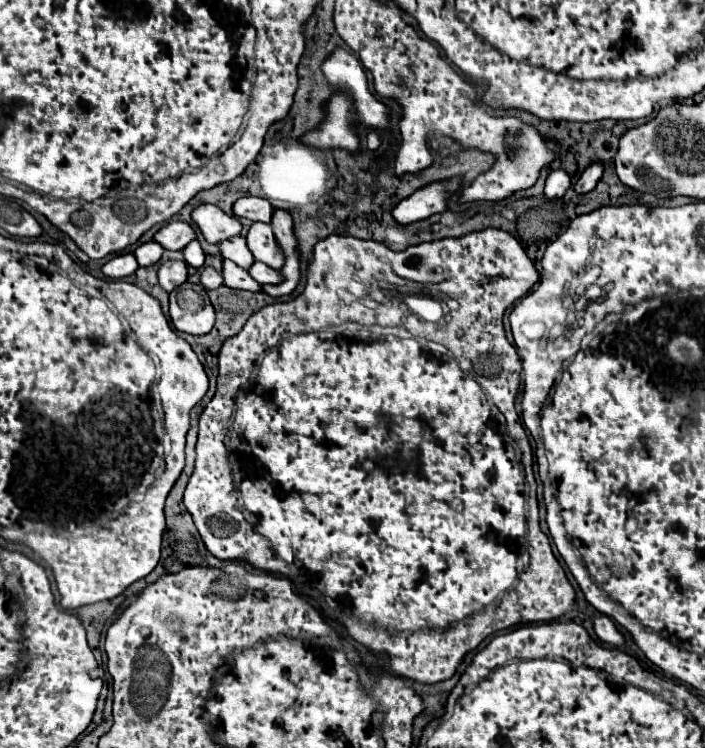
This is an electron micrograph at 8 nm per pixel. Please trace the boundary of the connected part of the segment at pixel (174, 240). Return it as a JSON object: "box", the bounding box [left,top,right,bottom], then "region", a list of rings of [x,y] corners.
{"box":[154,221,196,251],"region":[[[172,221],[154,235],[154,241],[168,251],[182,251],[192,239],[196,239],[196,235],[192,227],[184,221]]]}

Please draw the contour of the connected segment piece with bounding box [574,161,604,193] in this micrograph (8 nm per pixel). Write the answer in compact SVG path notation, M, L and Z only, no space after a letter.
M602 161L590 163L590 165L584 169L584 173L580 175L578 183L574 185L576 193L588 193L588 191L592 191L592 189L596 187L598 179L602 177L602 171L604 171L604 163L602 163Z

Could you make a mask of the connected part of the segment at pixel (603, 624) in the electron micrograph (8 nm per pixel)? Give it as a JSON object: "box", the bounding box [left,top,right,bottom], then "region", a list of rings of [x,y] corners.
{"box":[594,617,626,647],"region":[[[596,617],[594,619],[594,631],[604,643],[610,643],[614,647],[620,647],[626,643],[626,637],[616,629],[616,625],[608,617]]]}

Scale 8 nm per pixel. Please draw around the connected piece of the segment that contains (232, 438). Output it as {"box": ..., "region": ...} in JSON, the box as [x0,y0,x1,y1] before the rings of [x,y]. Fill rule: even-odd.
{"box":[184,227,576,683],"region":[[[494,227],[466,233],[462,237],[420,243],[404,251],[393,251],[384,247],[382,243],[364,241],[348,235],[328,235],[326,239],[320,239],[314,245],[314,255],[308,267],[310,267],[310,279],[334,279],[334,283],[338,283],[338,279],[344,279],[346,283],[346,279],[357,278],[359,271],[365,271],[373,276],[377,271],[381,271],[384,279],[391,279],[391,284],[403,294],[410,294],[410,282],[414,284],[413,293],[417,293],[417,284],[424,287],[435,284],[435,288],[439,290],[436,299],[446,303],[451,311],[455,310],[449,322],[442,322],[445,328],[452,329],[450,330],[452,337],[448,337],[446,341],[453,343],[445,343],[449,351],[446,352],[447,349],[443,345],[428,340],[423,335],[411,334],[401,326],[397,326],[398,329],[383,326],[384,329],[374,329],[374,334],[378,337],[360,339],[360,323],[348,322],[338,327],[326,327],[331,324],[337,325],[336,316],[331,316],[328,310],[320,313],[317,311],[314,315],[310,315],[306,307],[296,307],[296,301],[294,303],[278,301],[262,307],[244,323],[238,335],[224,341],[218,353],[218,387],[212,401],[204,407],[200,415],[196,463],[194,463],[194,473],[184,491],[184,505],[192,515],[206,549],[216,559],[242,561],[256,571],[282,575],[294,581],[292,585],[298,591],[298,595],[314,601],[324,601],[336,615],[340,615],[338,619],[344,621],[342,625],[346,629],[354,629],[348,631],[348,635],[354,641],[368,647],[372,655],[386,655],[390,659],[390,669],[396,675],[418,683],[438,683],[450,679],[456,673],[456,667],[462,661],[462,657],[468,651],[476,649],[488,635],[502,629],[510,629],[512,625],[518,623],[542,623],[542,619],[556,621],[562,615],[566,615],[576,601],[576,591],[570,585],[562,565],[554,557],[548,535],[539,525],[536,485],[532,483],[534,454],[526,437],[526,431],[520,423],[520,417],[514,409],[516,395],[520,389],[520,359],[516,349],[508,343],[502,327],[504,311],[510,305],[514,305],[518,299],[522,299],[534,287],[534,283],[538,283],[540,273],[536,271],[532,259],[526,255],[518,239]],[[294,315],[299,318],[299,330],[306,335],[298,335],[298,331],[296,333],[286,331],[286,327],[290,327],[290,320],[295,319]],[[262,353],[266,353],[262,363],[254,367]],[[472,613],[474,613],[474,623],[462,623]],[[448,629],[450,629],[450,637],[414,637],[414,633],[448,631]]]}

